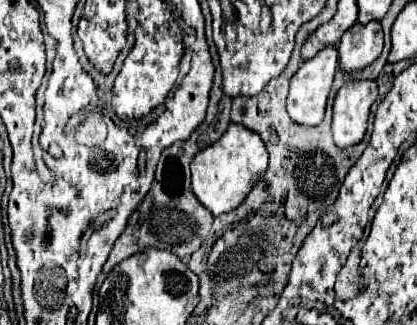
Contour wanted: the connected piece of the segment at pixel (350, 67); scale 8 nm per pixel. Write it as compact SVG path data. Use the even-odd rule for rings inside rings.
M371 21L367 25L355 23L337 47L339 51L339 67L347 73L365 69L371 65L383 51L383 31L379 21Z

